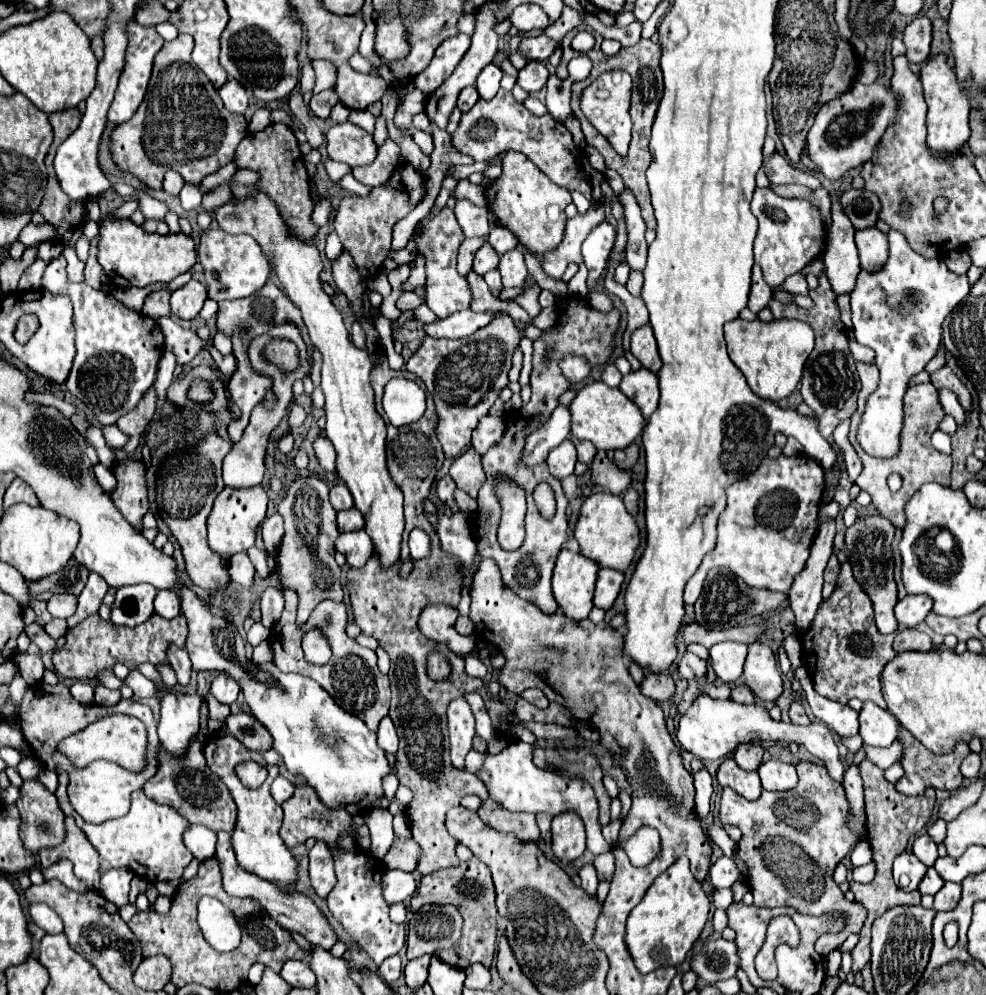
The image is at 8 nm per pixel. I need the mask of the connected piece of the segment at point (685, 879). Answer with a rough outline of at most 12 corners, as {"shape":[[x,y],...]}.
{"shape":[[688,858],[630,912],[626,946],[642,974],[678,966],[710,898]]}

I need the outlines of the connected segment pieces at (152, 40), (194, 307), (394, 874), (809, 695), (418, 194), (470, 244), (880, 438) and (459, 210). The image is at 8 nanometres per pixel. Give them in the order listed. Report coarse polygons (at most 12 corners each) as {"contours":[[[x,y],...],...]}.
{"contours":[[[132,28],[126,66],[108,110],[112,124],[128,122],[142,104],[156,52],[156,28]],[[190,280],[170,296],[172,314],[192,320],[202,310],[206,288]],[[386,870],[384,900],[408,902],[416,892],[414,876]],[[798,668],[812,714],[842,738],[858,734],[858,712],[824,700],[808,688],[806,672]],[[402,160],[368,196],[340,200],[334,230],[364,280],[380,272],[392,228],[426,198]],[[464,240],[458,252],[458,272],[468,276],[476,250],[484,240]],[[890,230],[890,258],[860,272],[854,336],[880,384],[856,434],[900,452],[902,398],[942,340],[968,276]],[[462,198],[454,208],[466,238],[488,240],[488,208]]]}

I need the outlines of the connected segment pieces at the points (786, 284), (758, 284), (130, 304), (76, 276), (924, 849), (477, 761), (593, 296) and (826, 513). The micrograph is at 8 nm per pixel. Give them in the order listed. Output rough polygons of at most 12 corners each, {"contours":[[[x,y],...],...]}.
{"contours":[[[800,273],[786,278],[773,289],[806,296],[809,288]],[[752,270],[748,308],[758,314],[768,306],[772,288],[764,282],[762,270]],[[165,282],[144,288],[115,289],[112,295],[128,308],[140,311],[150,292]],[[64,248],[68,278],[82,282],[84,262],[78,260],[74,248]],[[922,834],[912,852],[922,864],[932,866],[938,858],[936,842]],[[471,750],[465,757],[466,769],[478,771],[488,753]],[[591,292],[587,297],[590,306],[609,312],[613,302],[604,292]],[[836,501],[820,507],[820,522],[835,519],[840,511]]]}

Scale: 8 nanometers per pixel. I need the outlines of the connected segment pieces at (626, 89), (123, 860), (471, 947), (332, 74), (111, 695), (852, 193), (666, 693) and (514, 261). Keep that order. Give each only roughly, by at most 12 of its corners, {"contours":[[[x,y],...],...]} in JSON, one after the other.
{"contours":[[[598,76],[580,94],[588,122],[626,156],[632,78]],[[132,794],[124,818],[80,826],[100,858],[146,882],[182,878],[188,820]],[[472,858],[422,876],[410,902],[452,904],[460,944],[438,958],[462,970],[490,968],[498,912],[488,866]],[[328,60],[312,62],[314,94],[336,84],[336,66]],[[96,688],[96,704],[112,706],[120,700],[120,690]],[[852,188],[840,202],[856,230],[874,226],[882,206],[874,192]],[[648,672],[640,684],[644,696],[660,702],[674,696],[668,672]],[[518,248],[500,256],[504,288],[522,288],[528,278]]]}

